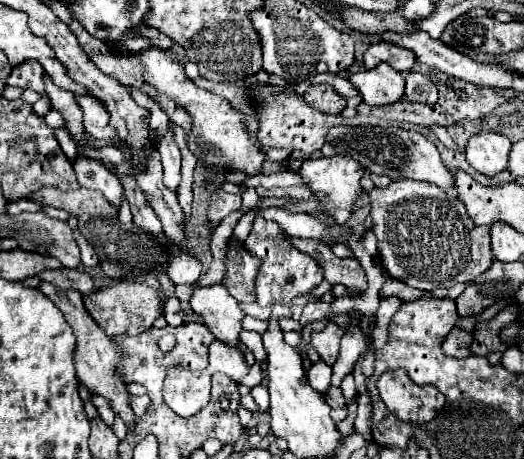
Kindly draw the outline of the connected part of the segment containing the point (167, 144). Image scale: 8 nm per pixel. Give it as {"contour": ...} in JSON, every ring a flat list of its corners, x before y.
{"contour":[[163,135,159,139,157,151,161,153,163,161,163,171,165,171,165,185,171,185,171,189,177,189,181,181,181,153,173,137]]}

